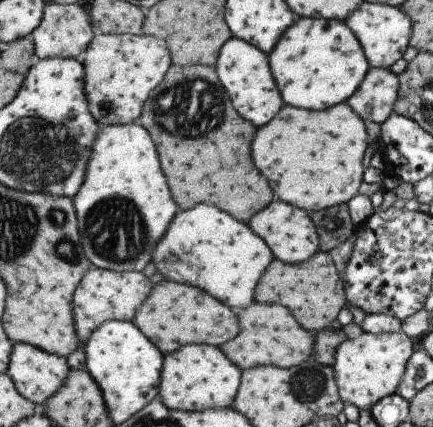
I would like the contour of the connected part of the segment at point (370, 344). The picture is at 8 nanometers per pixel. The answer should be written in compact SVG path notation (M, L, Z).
M399 331L395 333L371 333L361 332L353 339L346 339L335 348L332 368L334 371L334 382L342 403L355 405L357 409L369 408L382 397L396 392L404 367L409 356L417 348L417 341Z

